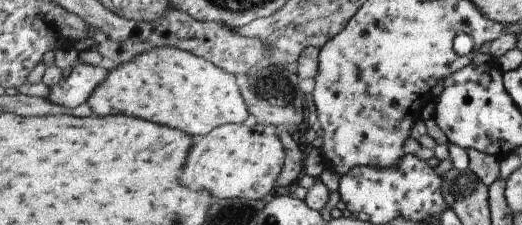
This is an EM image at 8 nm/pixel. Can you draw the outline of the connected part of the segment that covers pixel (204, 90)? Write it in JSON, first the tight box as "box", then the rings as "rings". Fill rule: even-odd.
{"box":[88,46,251,136],"rings":[[[162,46],[134,56],[132,62],[112,65],[108,80],[88,100],[95,115],[124,115],[152,120],[192,136],[210,134],[216,128],[246,122],[251,108],[235,74],[193,52]]]}

